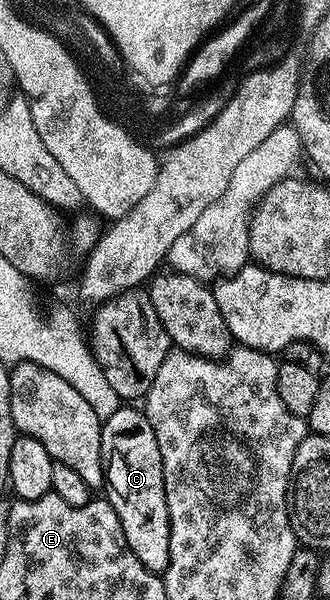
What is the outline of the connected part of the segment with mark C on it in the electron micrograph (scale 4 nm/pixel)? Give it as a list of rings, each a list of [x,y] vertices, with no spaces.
[[[122,406],[110,414],[100,425],[102,434],[102,458],[104,459],[104,483],[106,499],[111,504],[114,514],[122,522],[122,530],[126,534],[126,542],[134,554],[138,554],[138,562],[157,574],[162,574],[170,562],[170,514],[166,506],[166,486],[162,474],[162,450],[158,450],[158,438],[154,438],[154,426],[146,418],[146,414],[136,406]]]

